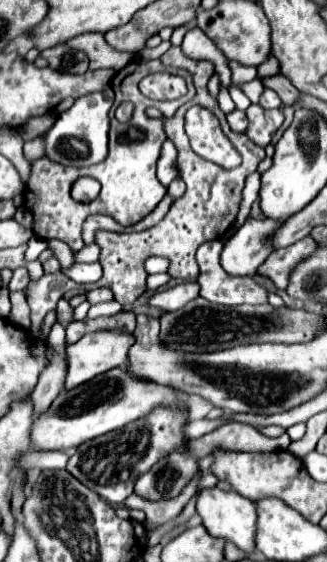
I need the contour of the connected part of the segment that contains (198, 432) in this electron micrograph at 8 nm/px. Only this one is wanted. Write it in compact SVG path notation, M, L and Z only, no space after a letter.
M189 420L189 424L185 426L185 436L187 438L201 438L213 430L217 430L223 422L221 420Z

